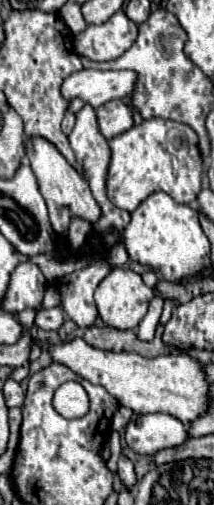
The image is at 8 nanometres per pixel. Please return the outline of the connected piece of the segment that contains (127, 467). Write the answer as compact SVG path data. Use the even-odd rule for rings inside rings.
M120 455L118 459L118 477L124 481L124 485L128 489L132 489L132 485L136 483L136 475L134 475L134 465L126 455Z

